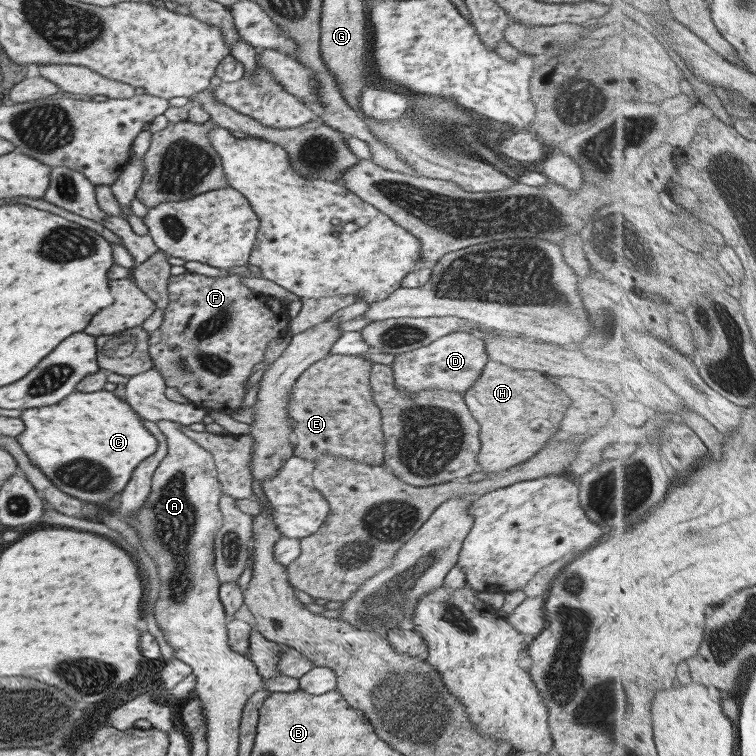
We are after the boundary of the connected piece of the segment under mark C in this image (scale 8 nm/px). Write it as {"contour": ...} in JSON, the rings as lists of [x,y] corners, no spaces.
{"contour":[[[77,392],[60,404],[22,412],[24,432],[17,436],[34,465],[62,492],[94,504],[106,504],[124,490],[136,466],[156,453],[158,439],[144,426],[142,417],[112,392]]]}

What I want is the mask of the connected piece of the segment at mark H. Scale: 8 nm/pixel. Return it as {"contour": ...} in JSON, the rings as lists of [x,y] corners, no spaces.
{"contour":[[[488,361],[484,371],[471,388],[464,393],[463,399],[472,416],[479,424],[481,450],[478,468],[486,474],[507,471],[516,464],[524,463],[538,455],[547,441],[560,431],[560,420],[564,410],[570,406],[570,398],[556,386],[544,373],[535,370],[522,370],[496,361]]]}

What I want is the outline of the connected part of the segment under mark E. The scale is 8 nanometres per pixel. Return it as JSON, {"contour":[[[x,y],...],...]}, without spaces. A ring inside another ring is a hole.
{"contour":[[[328,354],[304,370],[289,391],[290,399],[288,399],[288,412],[290,412],[290,417],[295,420],[293,428],[294,456],[317,462],[317,458],[321,455],[334,455],[335,458],[382,465],[385,454],[384,434],[381,410],[374,402],[369,382],[372,365],[372,361],[369,358],[363,358],[362,355]]]}

